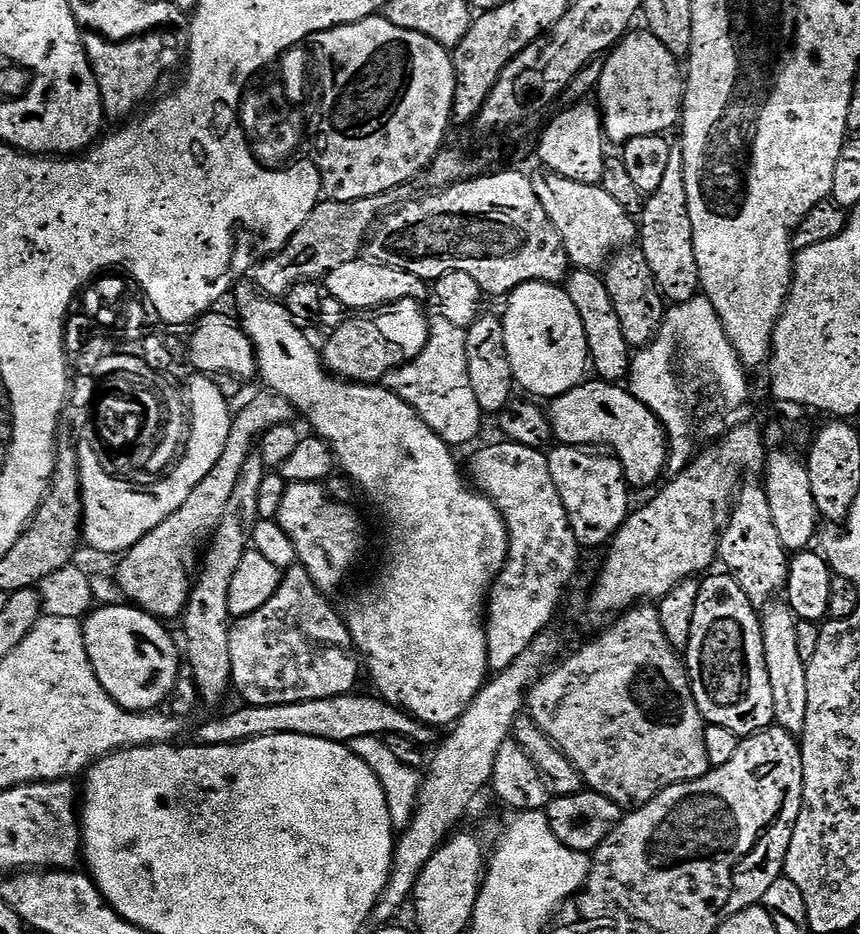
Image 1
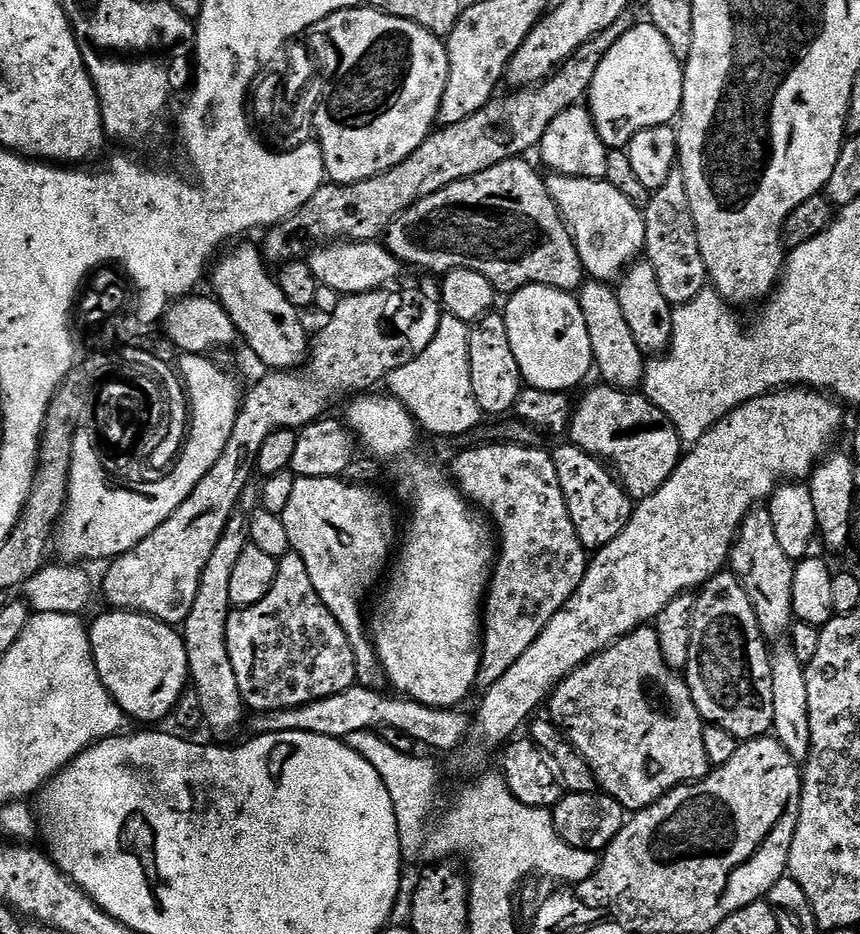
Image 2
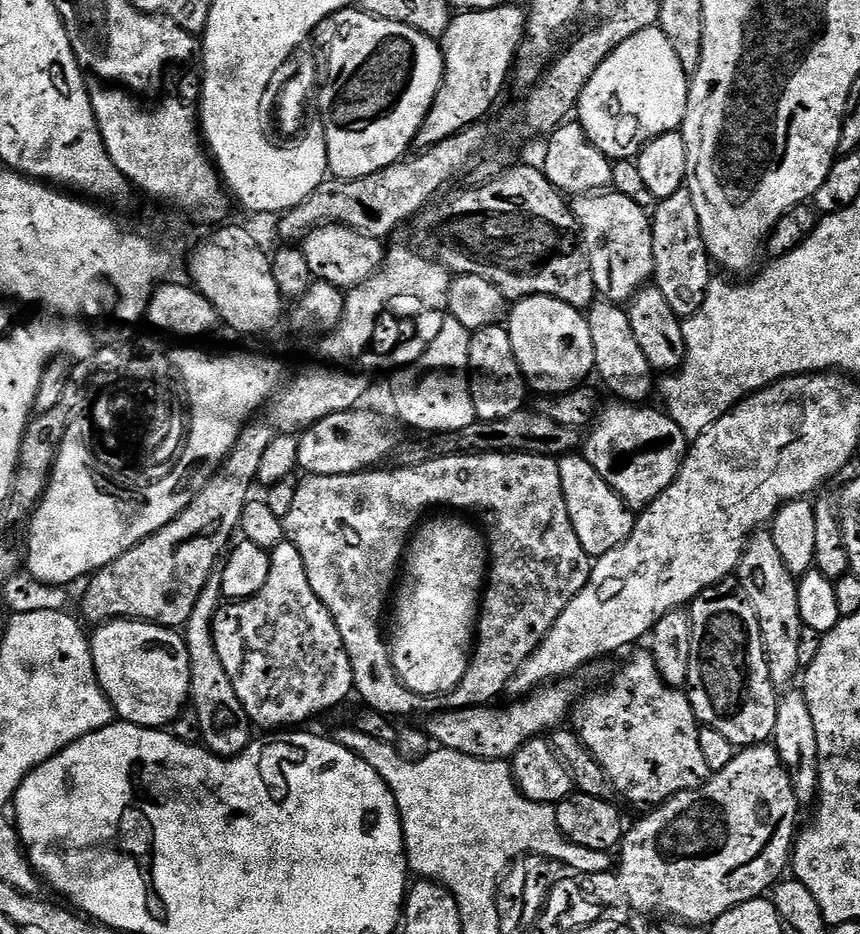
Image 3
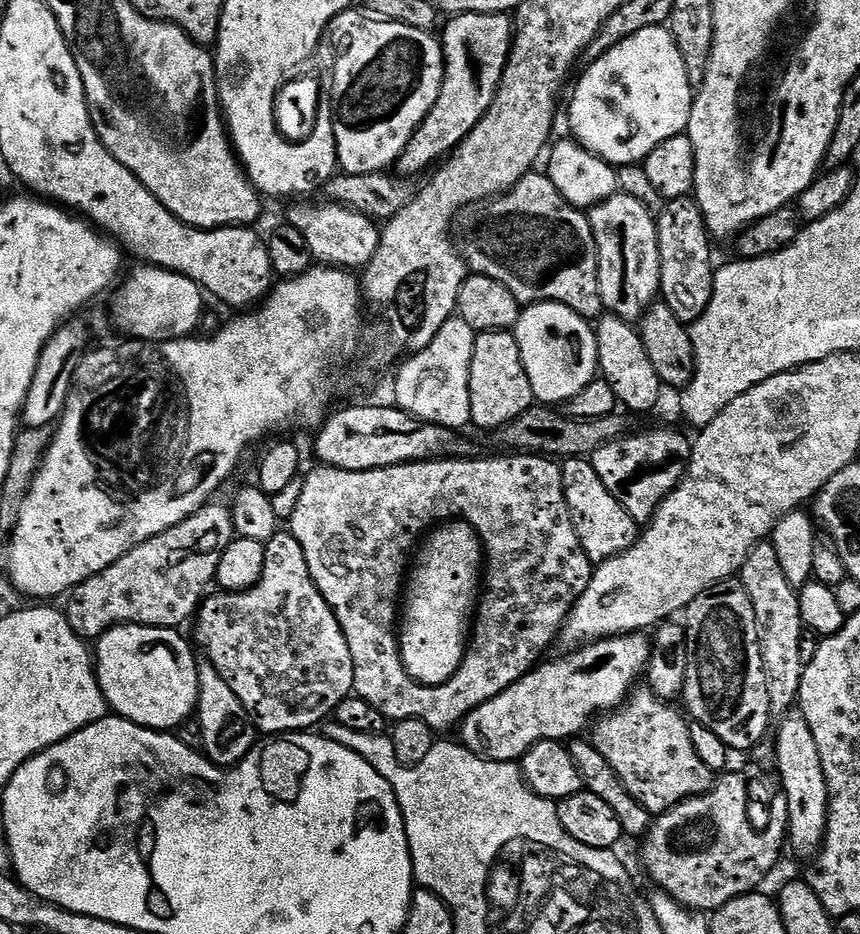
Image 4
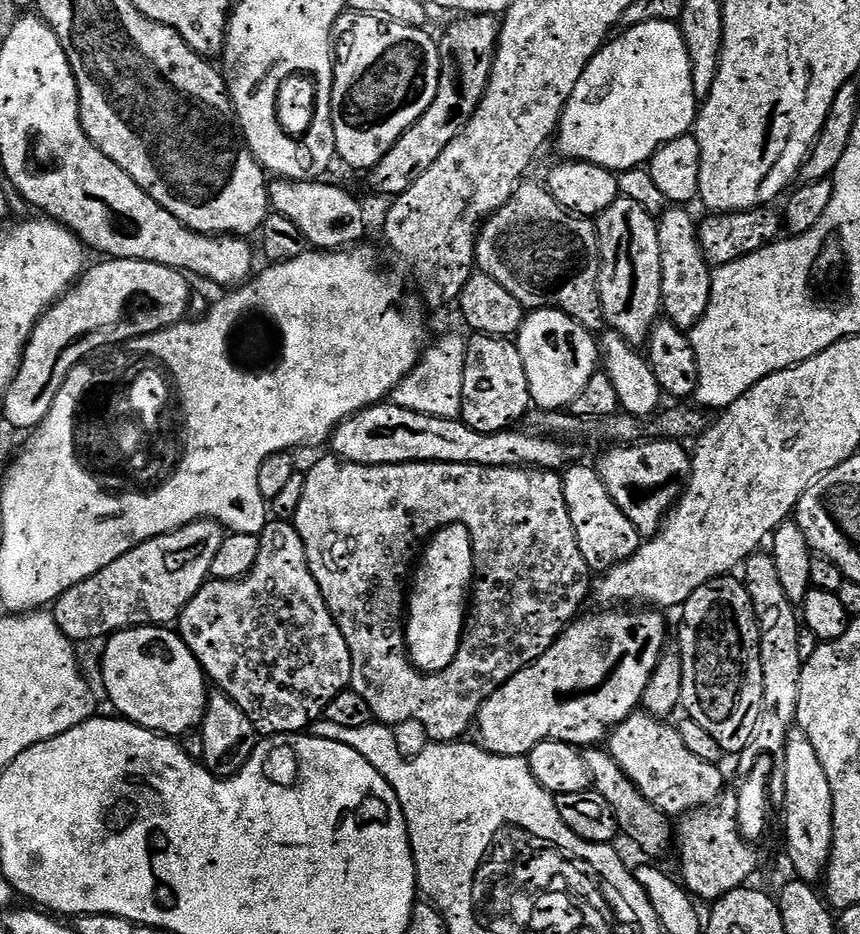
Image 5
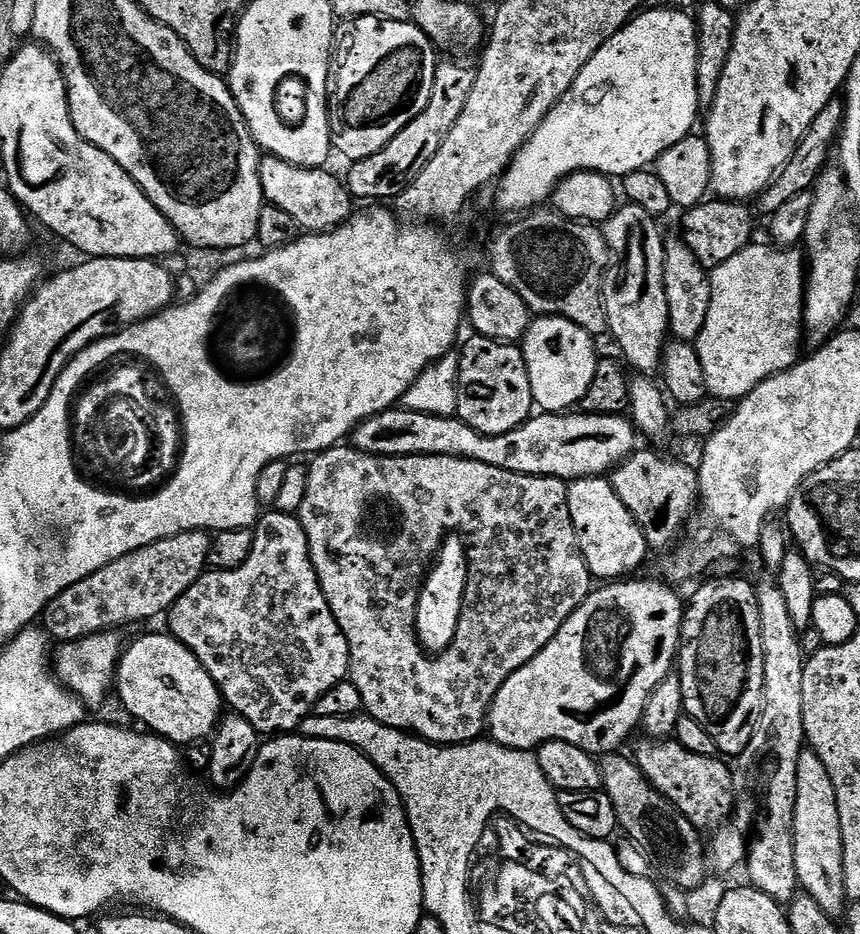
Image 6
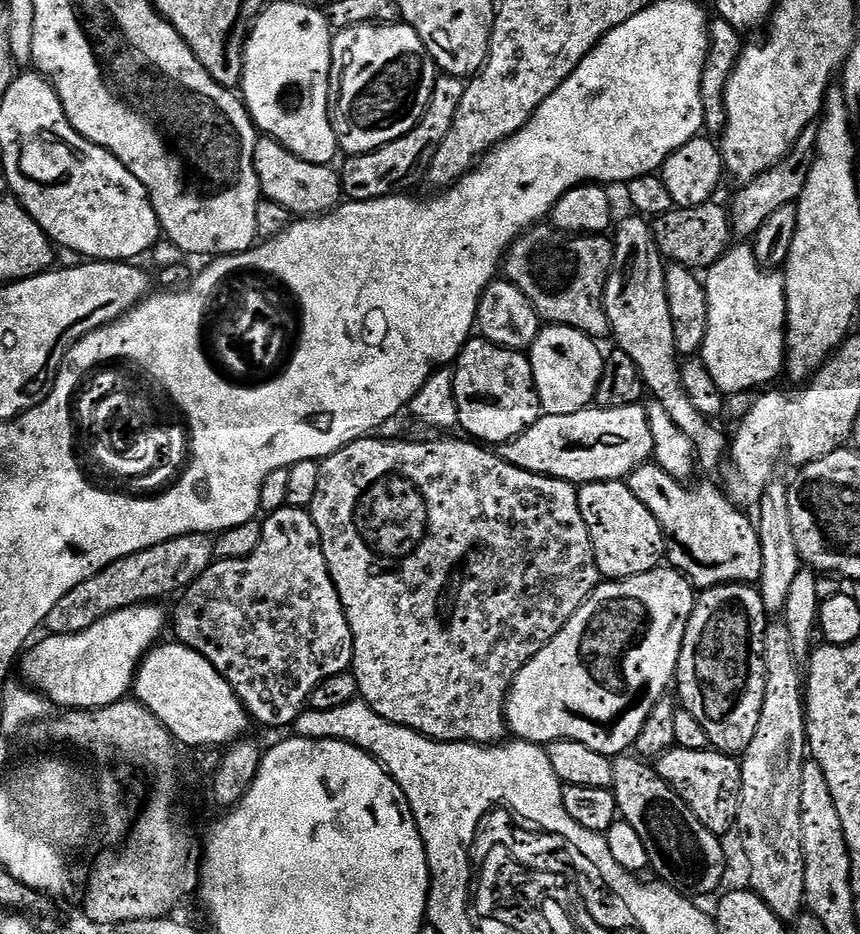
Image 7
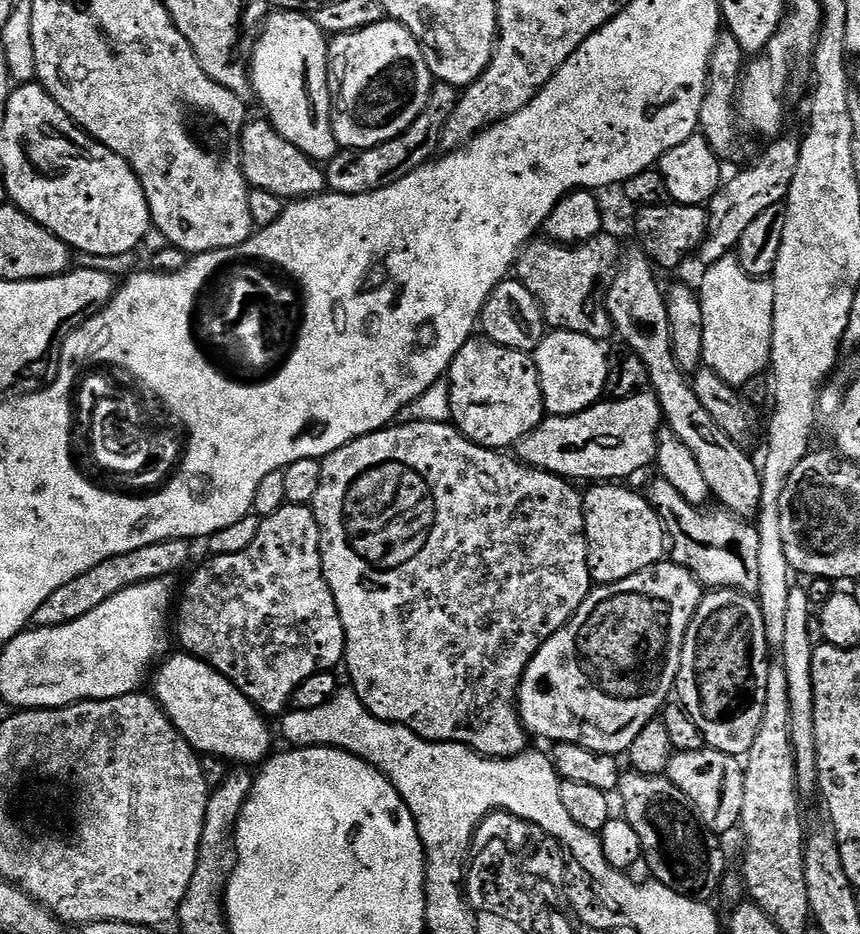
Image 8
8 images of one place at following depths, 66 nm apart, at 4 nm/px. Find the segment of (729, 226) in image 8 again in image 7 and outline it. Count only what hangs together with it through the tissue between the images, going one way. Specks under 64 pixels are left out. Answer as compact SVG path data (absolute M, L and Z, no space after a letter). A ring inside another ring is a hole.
M809 126L802 130L802 134L796 139L795 146L787 152L783 159L777 161L771 168L767 168L765 172L760 172L752 180L741 183L736 197L733 198L732 204L730 203L733 237L755 237L762 222L766 222L766 218L770 218L770 214L782 210L782 206L795 204L802 194L815 157L816 128Z

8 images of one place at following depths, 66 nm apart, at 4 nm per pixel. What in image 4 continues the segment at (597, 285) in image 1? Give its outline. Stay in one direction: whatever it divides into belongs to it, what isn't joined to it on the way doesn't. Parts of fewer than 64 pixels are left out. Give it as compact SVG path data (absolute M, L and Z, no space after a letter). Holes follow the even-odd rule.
M604 314L595 321L594 331L598 346L598 372L603 380L610 382L610 390L614 390L617 405L624 407L625 404L629 408L625 409L632 414L650 411L660 400L662 385L646 354L646 346L642 346L637 325L617 316Z

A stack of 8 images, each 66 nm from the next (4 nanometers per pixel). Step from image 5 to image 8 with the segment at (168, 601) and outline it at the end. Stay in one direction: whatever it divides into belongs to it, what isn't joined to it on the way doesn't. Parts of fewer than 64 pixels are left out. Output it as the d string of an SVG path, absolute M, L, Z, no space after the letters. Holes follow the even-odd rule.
M167 540L161 544L139 548L130 554L115 556L106 562L98 562L98 566L86 570L86 574L78 574L78 578L66 582L66 586L58 586L58 590L54 590L54 594L50 594L50 598L46 598L46 602L38 606L32 624L37 628L53 628L69 624L90 614L90 610L98 610L102 602L118 594L123 588L132 587L147 580L160 579L163 576L175 577L176 572L182 571L187 566L188 559L192 556L188 548L191 548L189 541Z

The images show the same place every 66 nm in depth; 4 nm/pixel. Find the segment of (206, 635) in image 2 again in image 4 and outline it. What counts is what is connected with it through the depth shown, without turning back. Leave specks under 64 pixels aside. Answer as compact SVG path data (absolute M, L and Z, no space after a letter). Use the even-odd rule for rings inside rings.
M207 658L201 659L196 665L198 670L198 702L196 703L195 719L202 730L202 749L205 756L219 768L234 768L241 764L248 752L258 743L258 729L252 715L242 706L238 694L230 690L230 682L218 674L218 670Z

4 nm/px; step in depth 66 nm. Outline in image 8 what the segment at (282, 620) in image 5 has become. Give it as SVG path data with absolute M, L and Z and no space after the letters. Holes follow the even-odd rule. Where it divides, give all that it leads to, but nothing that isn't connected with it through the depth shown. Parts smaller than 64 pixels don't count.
M285 504L282 510L274 514L263 517L258 530L258 538L246 546L238 554L226 554L225 556L212 556L197 570L192 576L192 581L188 585L183 585L182 595L178 600L178 612L180 608L180 621L175 621L174 632L180 635L180 644L185 653L190 656L197 656L204 660L214 670L218 670L223 676L245 696L248 701L256 705L265 717L279 717L281 713L289 707L292 695L296 692L296 687L306 678L310 678L319 672L331 672L341 667L344 659L344 627L342 618L338 614L338 606L334 602L334 594L324 577L324 567L320 557L320 527L316 521L316 516L312 513L311 507L307 504Z

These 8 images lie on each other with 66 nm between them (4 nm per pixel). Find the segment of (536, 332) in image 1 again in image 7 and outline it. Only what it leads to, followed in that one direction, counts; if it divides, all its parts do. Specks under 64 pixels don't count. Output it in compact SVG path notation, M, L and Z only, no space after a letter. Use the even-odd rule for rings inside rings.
M561 324L541 327L530 349L532 373L540 407L549 416L574 414L595 401L598 382L602 378L605 353L593 337Z

